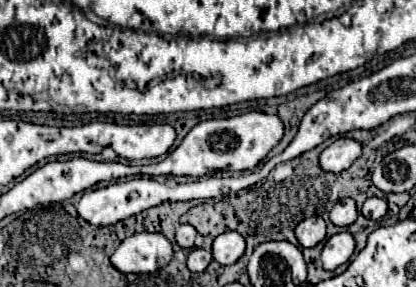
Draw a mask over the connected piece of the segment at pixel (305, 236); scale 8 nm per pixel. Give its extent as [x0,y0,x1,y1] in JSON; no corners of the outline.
[295,215,325,247]

